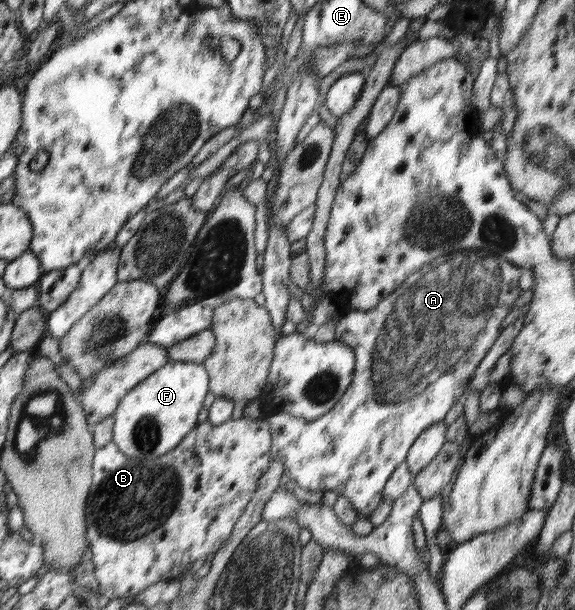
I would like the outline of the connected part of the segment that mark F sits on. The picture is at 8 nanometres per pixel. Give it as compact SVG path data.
M168 362L157 372L150 374L128 392L118 409L114 412L113 440L120 452L129 457L140 458L143 462L165 455L178 444L197 425L198 415L203 409L203 402L209 393L209 376L201 363Z

